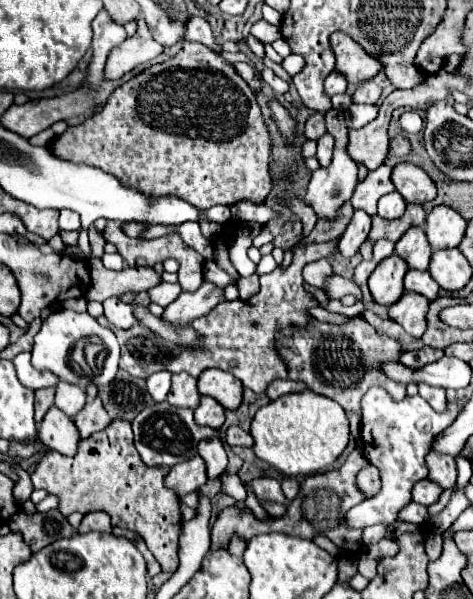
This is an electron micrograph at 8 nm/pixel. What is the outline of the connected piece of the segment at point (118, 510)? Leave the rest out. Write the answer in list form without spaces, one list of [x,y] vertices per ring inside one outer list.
[[[115,419],[101,433],[81,439],[73,457],[65,457],[57,451],[43,455],[31,473],[31,481],[35,489],[45,489],[49,495],[59,499],[57,509],[65,517],[73,511],[79,511],[81,515],[105,511],[113,525],[131,529],[143,537],[163,571],[175,573],[179,567],[177,539],[181,531],[181,511],[177,493],[169,491],[163,483],[167,473],[167,467],[149,467],[141,463],[141,457],[133,445],[131,423],[125,419]]]

